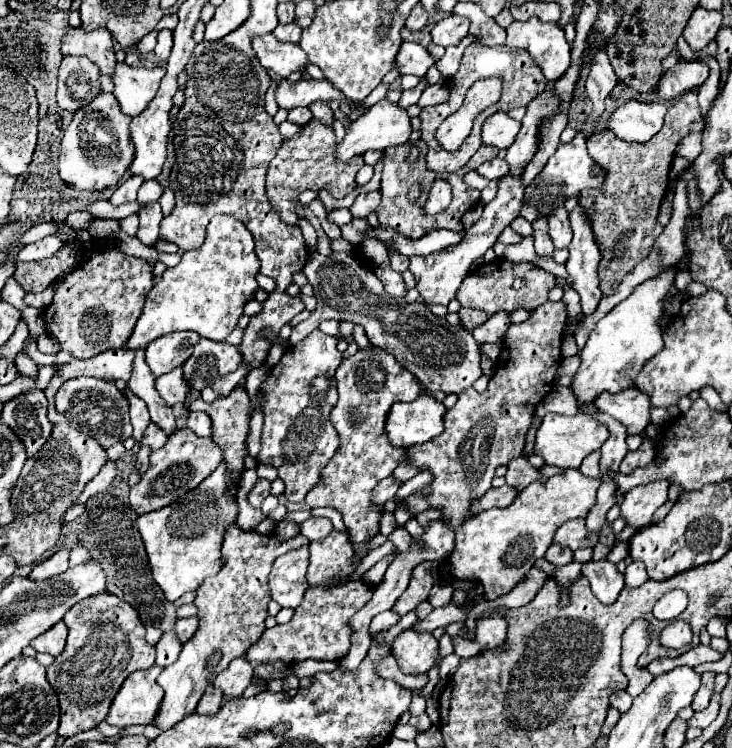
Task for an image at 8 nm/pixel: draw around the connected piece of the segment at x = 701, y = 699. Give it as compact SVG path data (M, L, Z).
M710 671L702 673L702 685L700 685L700 689L694 695L694 701L690 705L694 711L702 711L702 709L708 707L712 691L714 691L714 677L716 677L716 673L710 673Z

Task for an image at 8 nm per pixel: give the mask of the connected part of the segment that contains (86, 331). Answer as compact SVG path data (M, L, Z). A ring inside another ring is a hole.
M86 241L84 247L88 259L82 261L76 271L72 271L70 275L66 275L56 283L54 299L50 307L42 313L46 333L56 337L60 341L62 351L68 351L76 359L90 359L102 351L120 349L130 337L136 319L142 313L146 293L154 287L154 265L150 261L126 255L118 247L106 247L96 241Z

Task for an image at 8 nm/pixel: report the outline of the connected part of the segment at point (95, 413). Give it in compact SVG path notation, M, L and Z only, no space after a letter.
M76 377L64 381L64 385L56 393L56 411L68 417L74 429L86 433L88 437L94 437L102 445L102 449L108 449L110 445L124 441L132 435L128 401L122 397L116 385L108 381L100 381L94 377Z

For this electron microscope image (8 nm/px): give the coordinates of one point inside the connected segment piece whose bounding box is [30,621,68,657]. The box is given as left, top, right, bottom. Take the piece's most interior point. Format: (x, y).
(53, 641)

